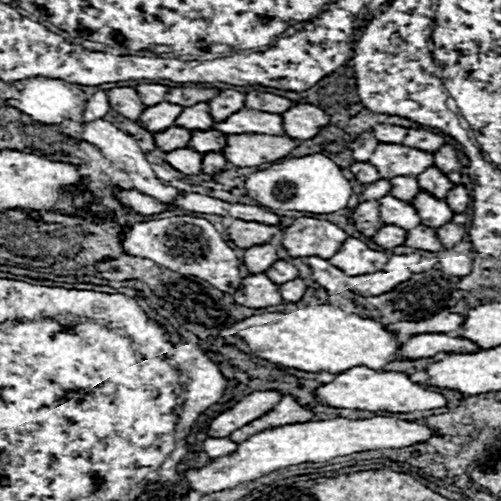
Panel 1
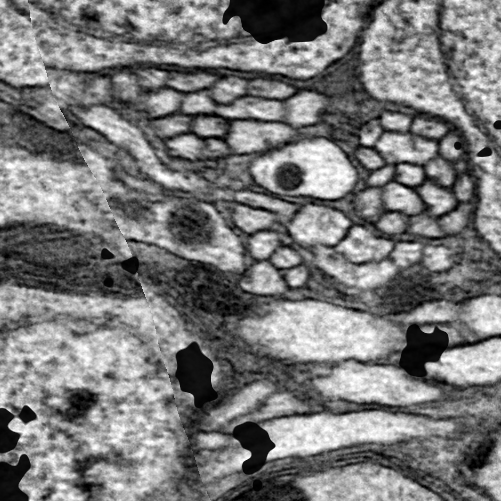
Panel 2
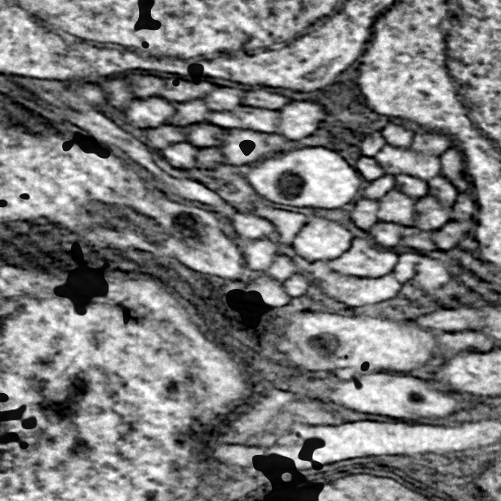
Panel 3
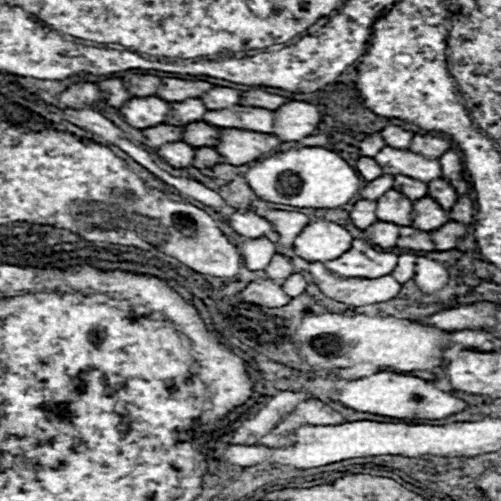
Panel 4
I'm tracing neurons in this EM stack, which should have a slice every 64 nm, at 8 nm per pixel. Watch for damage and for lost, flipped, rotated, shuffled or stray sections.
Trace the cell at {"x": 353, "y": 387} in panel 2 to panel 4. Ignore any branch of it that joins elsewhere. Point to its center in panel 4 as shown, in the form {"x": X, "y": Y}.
{"x": 390, "y": 395}

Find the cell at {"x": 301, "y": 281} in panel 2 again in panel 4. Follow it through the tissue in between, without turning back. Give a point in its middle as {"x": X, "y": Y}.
{"x": 295, "y": 285}

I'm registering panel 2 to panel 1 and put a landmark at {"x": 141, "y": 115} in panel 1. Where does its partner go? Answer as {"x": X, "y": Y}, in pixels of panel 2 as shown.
{"x": 148, "y": 102}

